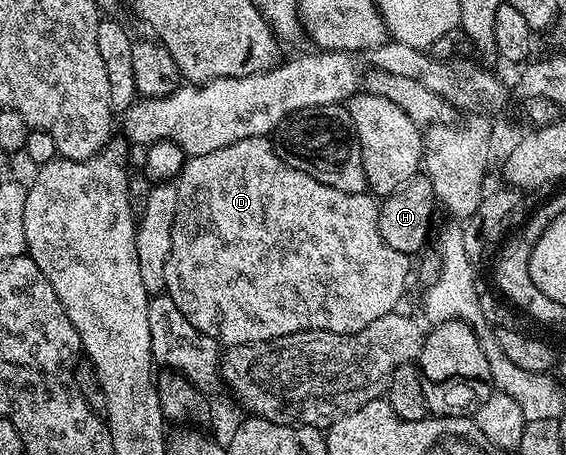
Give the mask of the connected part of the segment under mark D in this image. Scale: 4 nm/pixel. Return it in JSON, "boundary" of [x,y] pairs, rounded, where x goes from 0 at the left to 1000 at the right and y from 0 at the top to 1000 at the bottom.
{"boundary":[[[443,301],[420,314],[406,314],[406,323],[392,323],[392,332],[371,332],[371,341],[332,345],[318,371],[314,391],[314,464],[304,501],[304,541],[300,569],[293,578],[293,622],[290,644],[307,657],[307,675],[329,692],[329,701],[353,732],[371,736],[390,760],[447,758],[458,749],[482,749],[505,736],[539,732],[549,723],[567,723],[585,732],[631,732],[661,701],[675,701],[675,692],[694,686],[721,626],[723,558],[696,552],[682,525],[675,525],[675,508],[668,508],[668,473],[671,453],[663,431],[641,424],[613,424],[597,420],[597,411],[576,411],[576,402],[562,402],[548,382],[530,371],[514,371],[488,338],[482,312],[473,301]]]}

